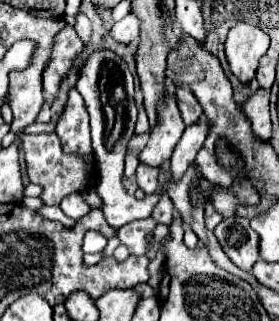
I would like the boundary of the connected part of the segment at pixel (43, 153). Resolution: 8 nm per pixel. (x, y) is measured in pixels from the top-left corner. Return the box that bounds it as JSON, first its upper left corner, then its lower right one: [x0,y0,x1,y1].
[23,135,95,205]

